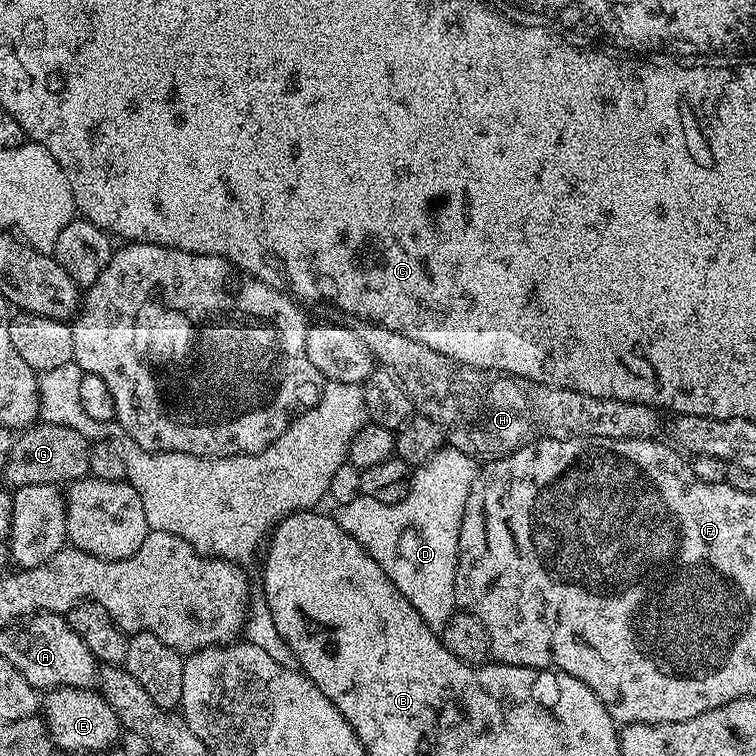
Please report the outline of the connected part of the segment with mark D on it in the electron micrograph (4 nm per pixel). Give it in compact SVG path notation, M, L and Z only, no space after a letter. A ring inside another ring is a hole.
M441 446L425 464L419 465L413 471L412 485L408 487L408 493L397 504L378 502L369 496L359 495L354 498L354 502L339 505L338 511L340 513L335 513L334 516L336 524L342 526L342 530L346 530L346 534L350 534L350 538L354 538L354 542L358 542L362 546L362 550L366 550L366 554L370 554L370 558L374 558L374 562L378 562L378 566L382 566L386 578L390 578L390 582L394 582L394 586L398 586L398 590L404 595L406 602L410 602L410 606L414 606L414 610L418 610L418 614L422 614L426 626L430 626L433 632L437 634L444 631L448 620L451 619L453 613L458 608L456 595L454 594L454 578L456 577L456 567L458 566L458 538L460 537L460 527L462 526L464 511L466 510L466 498L470 498L470 486L474 486L474 478L477 471L478 464L473 457L462 454L462 450L458 450L457 448Z

